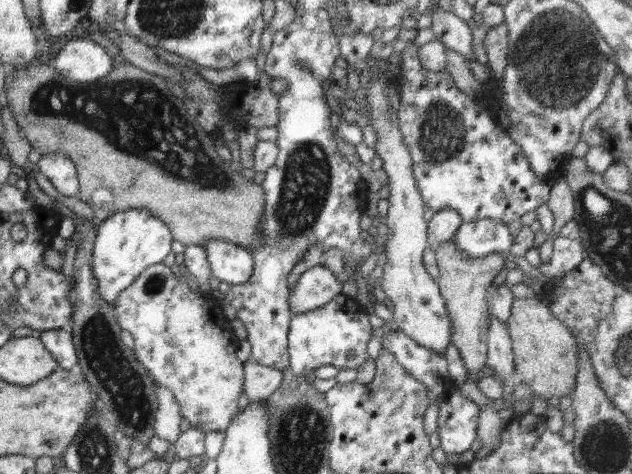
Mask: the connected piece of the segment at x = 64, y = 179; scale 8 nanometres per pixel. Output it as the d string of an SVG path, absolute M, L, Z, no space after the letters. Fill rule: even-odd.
M56 152L55 154L42 155L38 161L38 167L51 181L55 190L61 194L73 197L79 192L74 162L64 154Z

